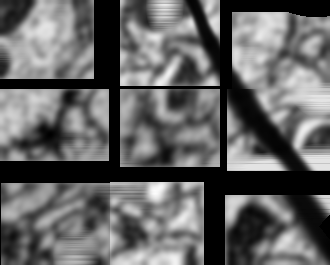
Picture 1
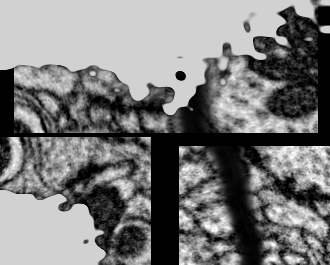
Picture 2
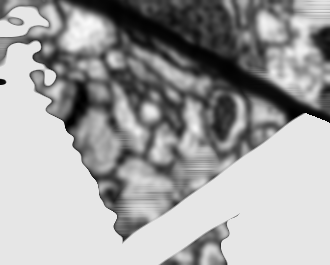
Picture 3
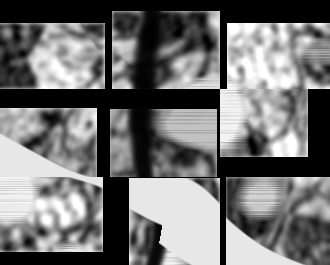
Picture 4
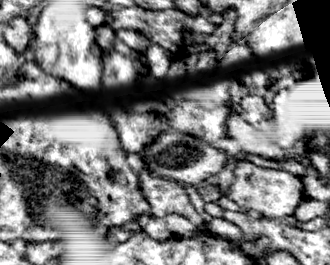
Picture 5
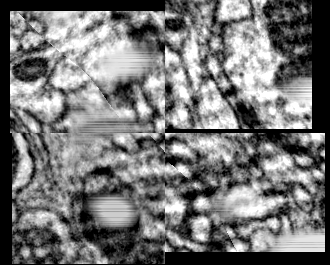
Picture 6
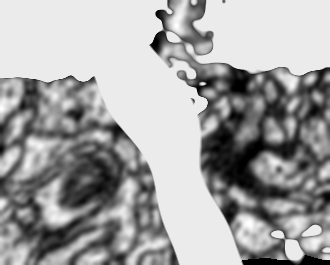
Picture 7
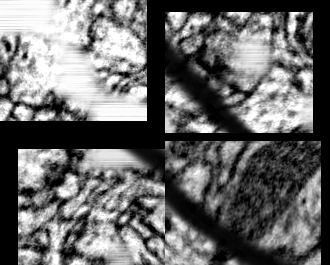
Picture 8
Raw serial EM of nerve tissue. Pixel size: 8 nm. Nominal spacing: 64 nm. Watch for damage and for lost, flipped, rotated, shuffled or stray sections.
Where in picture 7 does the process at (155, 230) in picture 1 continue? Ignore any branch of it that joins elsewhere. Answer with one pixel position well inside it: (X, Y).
(91, 257)

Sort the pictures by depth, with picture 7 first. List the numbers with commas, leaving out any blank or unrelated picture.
7, 5, 3, 8, 1, 2, 6, 4

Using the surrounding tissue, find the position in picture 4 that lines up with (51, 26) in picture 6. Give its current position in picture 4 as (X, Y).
(283, 45)

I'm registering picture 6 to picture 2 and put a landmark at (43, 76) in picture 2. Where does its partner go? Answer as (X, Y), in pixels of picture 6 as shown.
(31, 94)

